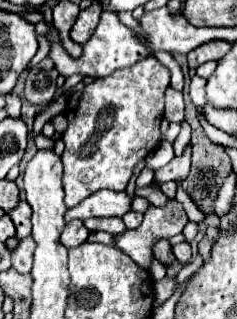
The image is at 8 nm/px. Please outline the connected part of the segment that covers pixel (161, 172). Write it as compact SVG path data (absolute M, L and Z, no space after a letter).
M187 144L185 152L181 156L175 156L167 166L159 168L155 172L155 182L167 182L167 180L179 180L183 182L189 176L189 168L191 168L191 144Z

